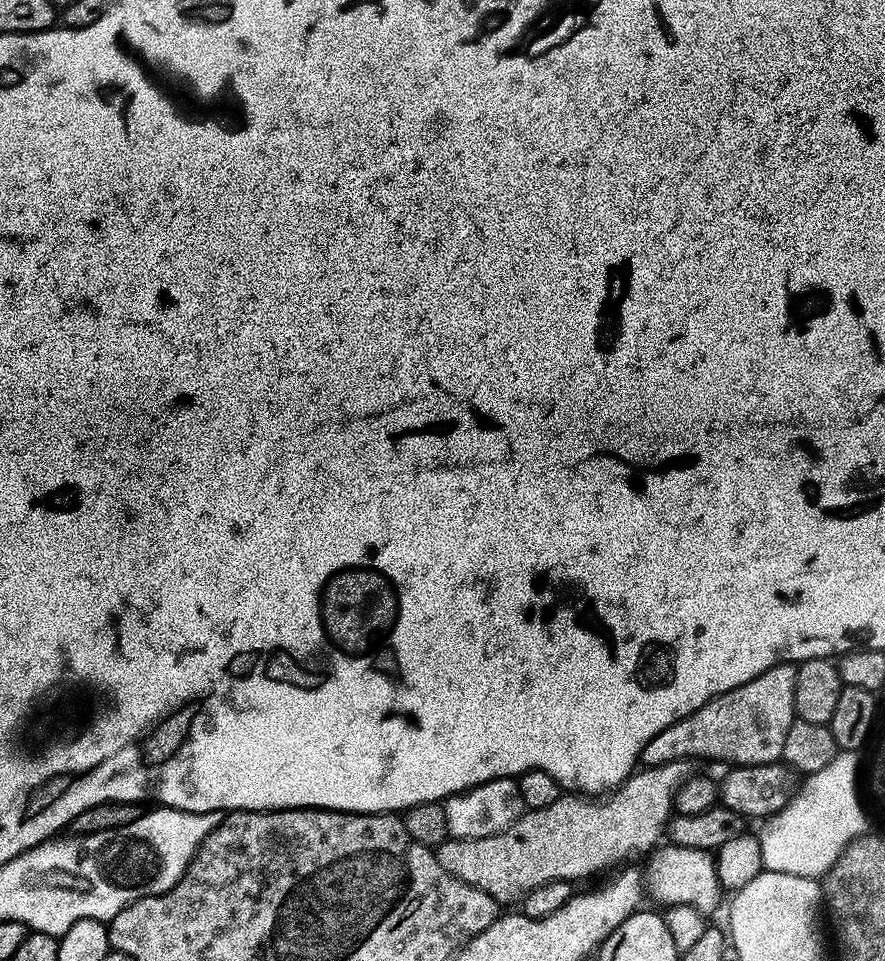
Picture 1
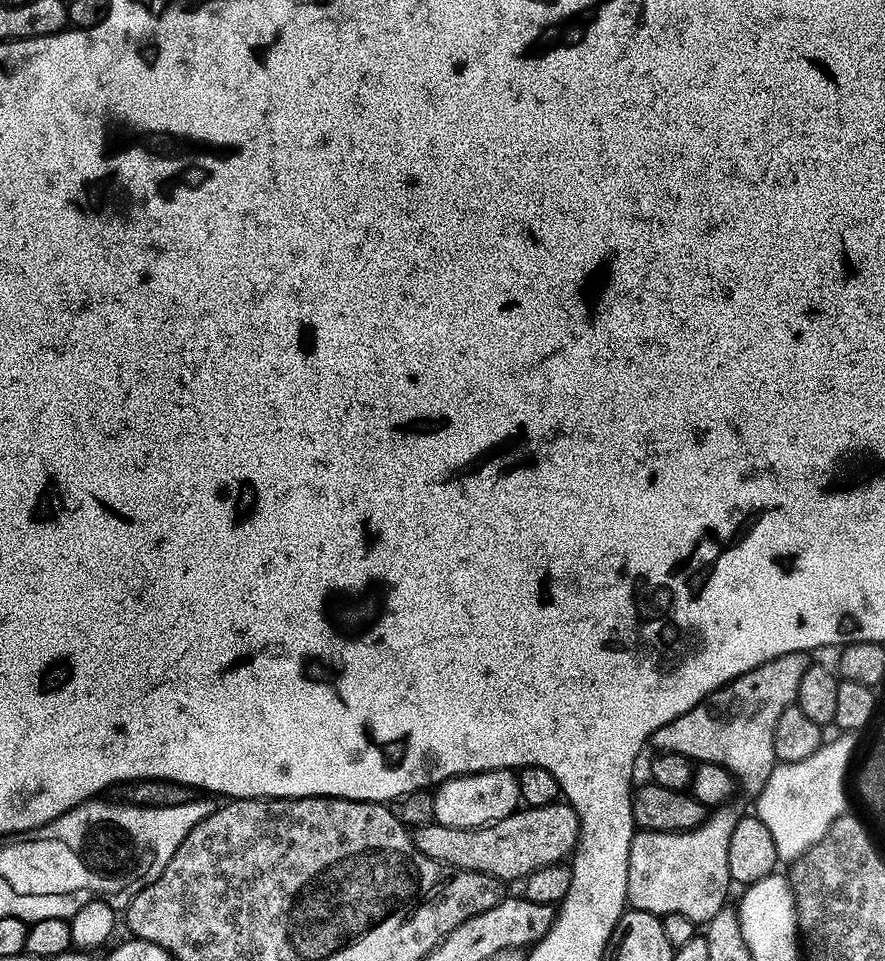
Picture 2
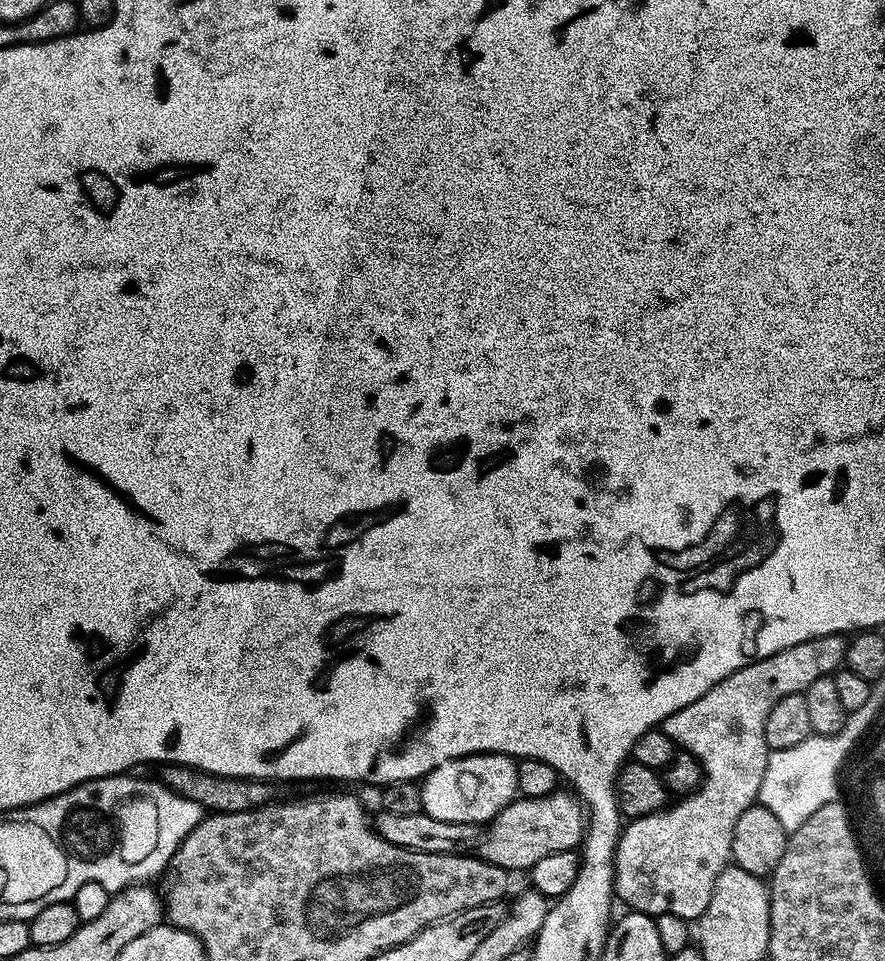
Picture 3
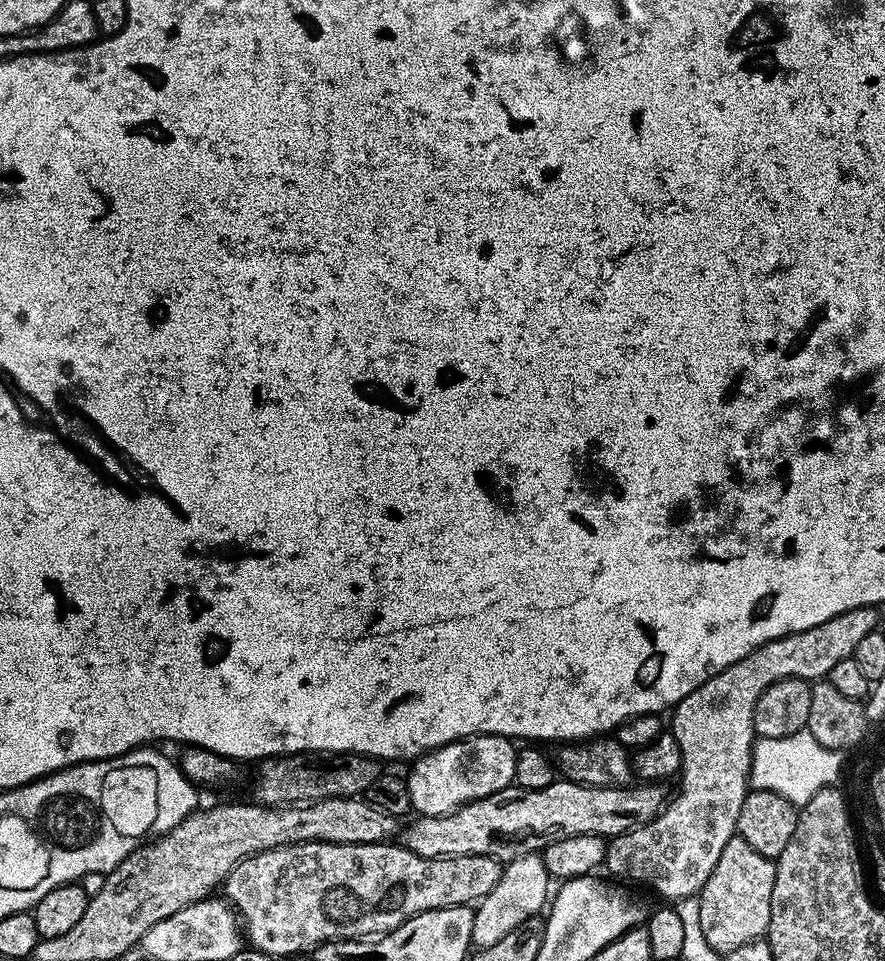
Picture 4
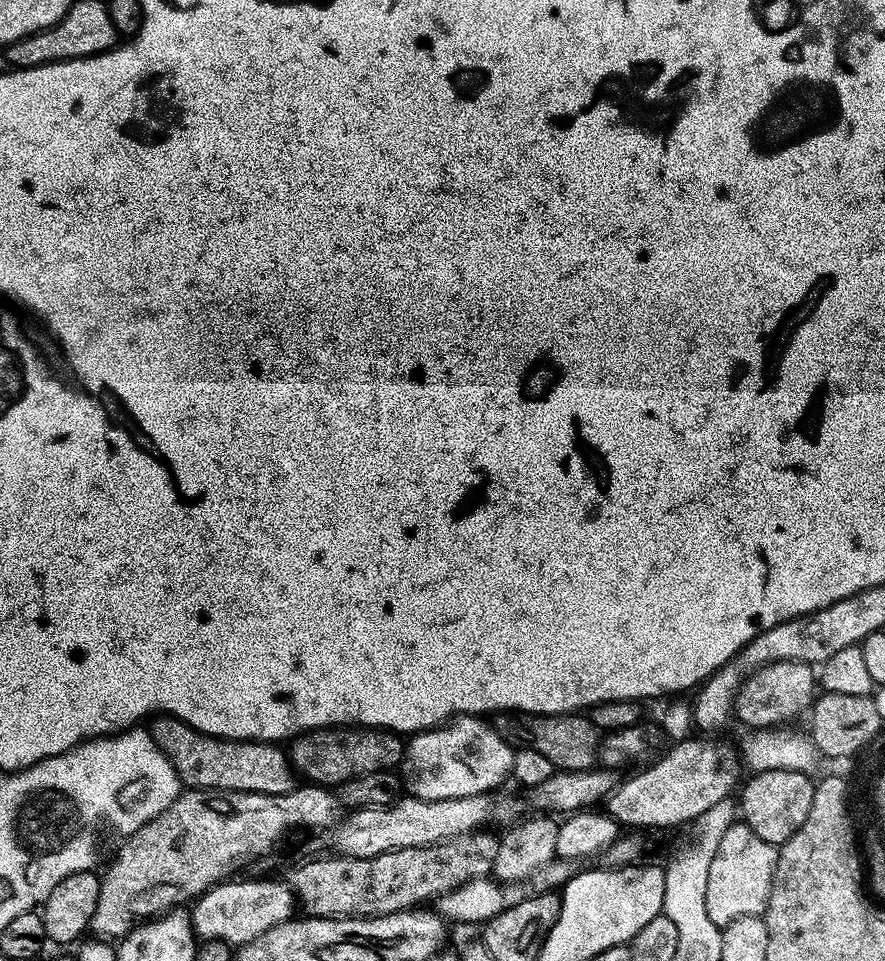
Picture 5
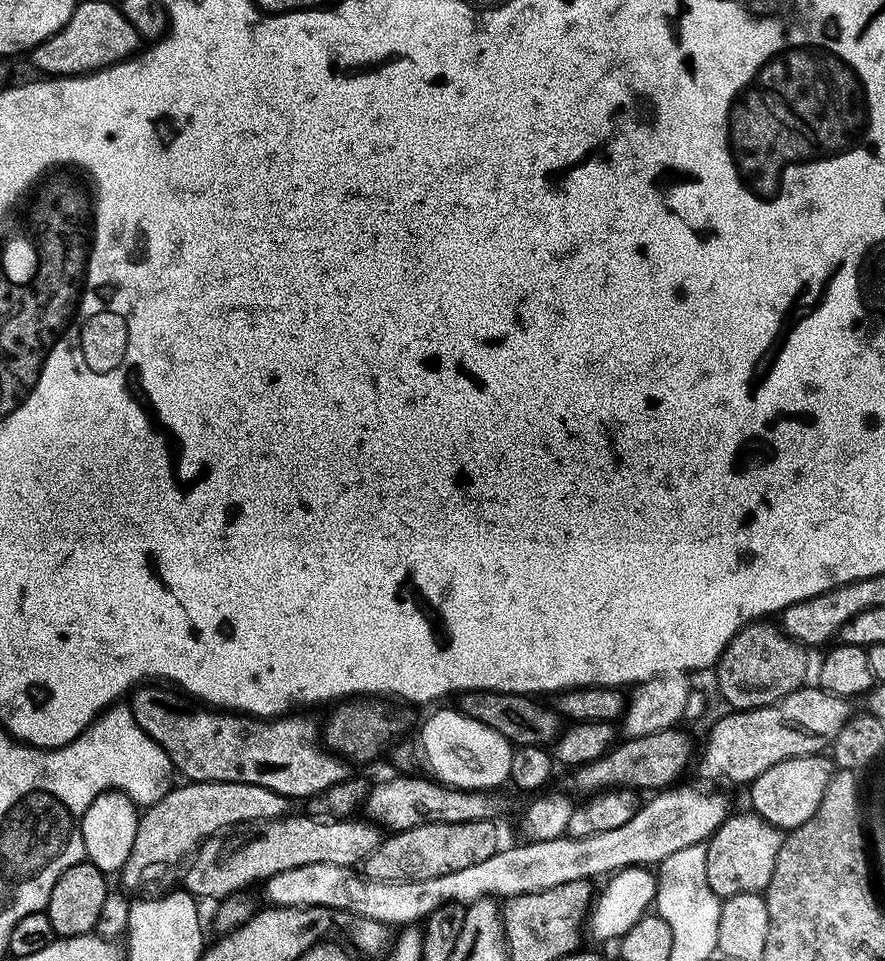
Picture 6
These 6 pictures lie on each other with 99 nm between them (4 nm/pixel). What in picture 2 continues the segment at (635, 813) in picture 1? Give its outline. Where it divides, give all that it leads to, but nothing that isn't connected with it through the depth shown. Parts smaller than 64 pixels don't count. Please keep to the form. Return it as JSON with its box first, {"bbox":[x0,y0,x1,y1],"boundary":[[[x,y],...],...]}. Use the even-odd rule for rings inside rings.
{"bbox":[412,802,580,882],"boundary":[[[567,802],[541,808],[524,806],[496,824],[485,824],[482,828],[442,826],[433,822],[415,829],[412,841],[423,856],[441,864],[481,872],[501,882],[520,882],[542,866],[558,864],[571,857],[580,842],[580,818]]]}

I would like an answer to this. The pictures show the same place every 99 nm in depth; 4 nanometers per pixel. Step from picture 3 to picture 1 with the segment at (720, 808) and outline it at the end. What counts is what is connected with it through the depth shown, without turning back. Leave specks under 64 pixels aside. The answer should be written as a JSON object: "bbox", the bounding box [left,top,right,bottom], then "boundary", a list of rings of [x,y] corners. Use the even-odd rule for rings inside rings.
{"bbox":[640,664,797,914],"boundary":[[[776,664],[770,670],[758,674],[758,678],[750,678],[742,686],[734,690],[726,690],[726,694],[713,696],[694,714],[666,726],[662,734],[654,734],[650,742],[640,751],[640,760],[645,765],[663,764],[665,760],[688,760],[692,756],[705,756],[708,760],[732,760],[733,765],[774,764],[783,757],[786,746],[786,734],[793,720],[797,719],[794,706],[794,678],[797,665]],[[660,846],[647,857],[647,860],[648,868],[646,867],[644,872],[646,892],[651,899],[653,896],[660,906],[694,906],[694,910],[705,914],[711,914],[719,906],[722,889],[716,873],[716,857],[711,851]]]}

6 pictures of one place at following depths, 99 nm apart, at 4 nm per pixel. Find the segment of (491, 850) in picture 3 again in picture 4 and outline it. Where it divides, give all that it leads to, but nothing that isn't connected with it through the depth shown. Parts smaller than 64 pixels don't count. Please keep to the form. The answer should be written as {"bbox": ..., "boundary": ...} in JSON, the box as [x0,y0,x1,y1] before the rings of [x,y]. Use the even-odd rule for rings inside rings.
{"bbox":[402,778,666,860],"boundary":[[[557,778],[542,790],[525,792],[515,786],[503,788],[500,792],[464,804],[447,814],[417,815],[417,820],[409,826],[402,844],[411,852],[434,860],[442,856],[486,856],[493,851],[492,844],[508,844],[511,840],[517,840],[518,843],[525,844],[525,849],[532,850],[536,848],[535,836],[548,842],[555,842],[566,836],[580,836],[583,832],[611,838],[622,832],[631,832],[642,824],[650,824],[660,815],[666,804],[664,792],[660,788],[663,787],[656,782],[640,782],[635,786],[622,788],[592,788],[589,784],[575,784],[573,780],[563,778]]]}

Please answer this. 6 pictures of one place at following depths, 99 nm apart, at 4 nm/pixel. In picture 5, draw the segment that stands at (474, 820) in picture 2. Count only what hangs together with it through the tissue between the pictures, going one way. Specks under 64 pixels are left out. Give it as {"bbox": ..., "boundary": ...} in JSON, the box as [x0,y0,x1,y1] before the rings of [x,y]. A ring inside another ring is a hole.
{"bbox":[402,716,513,800],"boundary":[[[462,716],[427,732],[415,733],[407,741],[402,761],[405,789],[420,800],[457,800],[491,793],[496,790],[492,788],[498,787],[504,779],[507,781],[512,771],[513,745],[501,738],[491,723],[484,723],[488,722],[475,716]]]}

